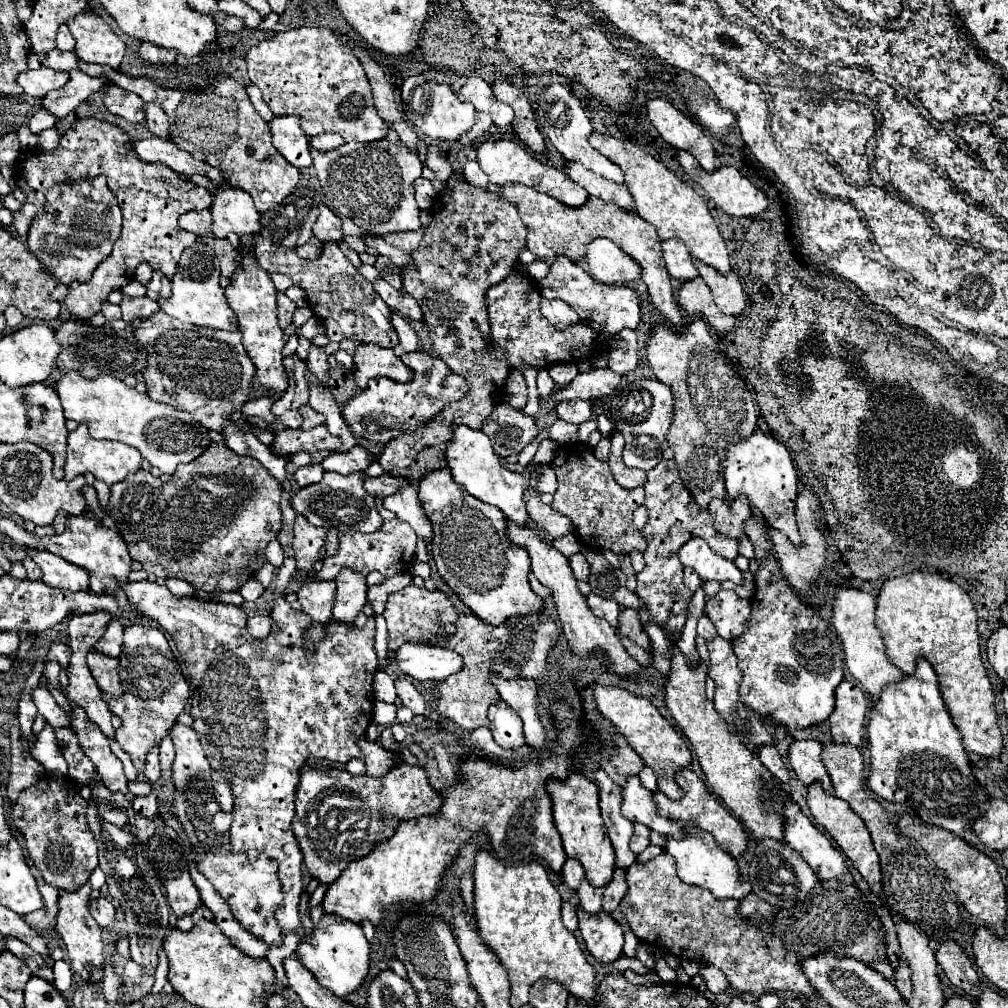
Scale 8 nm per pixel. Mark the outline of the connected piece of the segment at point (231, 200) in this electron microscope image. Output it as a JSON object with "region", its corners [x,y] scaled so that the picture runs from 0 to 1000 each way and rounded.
{"region":[[[215,188],[211,195],[211,231],[223,237],[225,231],[233,233],[255,233],[259,229],[257,209],[251,197],[239,188]]]}

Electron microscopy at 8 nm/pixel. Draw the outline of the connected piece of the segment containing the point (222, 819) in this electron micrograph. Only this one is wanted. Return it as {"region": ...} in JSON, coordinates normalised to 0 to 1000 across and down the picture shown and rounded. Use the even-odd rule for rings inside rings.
{"region":[[[213,807],[209,813],[209,820],[213,824],[213,828],[223,828],[227,824],[229,818],[229,807]]]}

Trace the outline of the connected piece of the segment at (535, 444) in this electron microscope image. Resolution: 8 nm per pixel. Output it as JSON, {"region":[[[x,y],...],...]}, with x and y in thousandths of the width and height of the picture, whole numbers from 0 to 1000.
{"region":[[[534,436],[529,437],[525,439],[517,449],[514,450],[514,458],[518,462],[523,462],[528,459],[529,454],[534,446],[536,438]]]}

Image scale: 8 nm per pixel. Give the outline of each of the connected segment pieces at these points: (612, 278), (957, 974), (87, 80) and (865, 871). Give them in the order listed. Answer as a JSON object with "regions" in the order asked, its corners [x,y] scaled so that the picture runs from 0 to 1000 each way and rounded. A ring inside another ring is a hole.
{"regions":[[[[590,237],[582,243],[582,265],[594,281],[622,283],[636,275],[634,263],[620,253],[610,241],[602,237]]],[[[936,934],[930,943],[928,943],[930,955],[936,959],[936,965],[939,967],[939,971],[955,981],[959,987],[963,987],[965,991],[969,991],[973,985],[973,971],[969,967],[969,963],[965,961],[965,955],[961,953],[961,949],[953,943],[953,939],[945,934]]],[[[72,68],[68,74],[70,74],[70,78],[66,80],[66,84],[63,88],[51,90],[51,92],[47,92],[47,96],[43,96],[43,108],[49,110],[51,114],[55,114],[57,118],[70,112],[90,92],[98,90],[106,82],[106,80],[102,80],[102,76],[88,76],[86,72],[82,72],[78,68]]],[[[809,775],[803,785],[801,785],[801,799],[805,803],[805,809],[809,813],[811,818],[814,818],[826,832],[828,836],[834,840],[834,844],[844,852],[846,860],[854,866],[854,870],[862,876],[864,884],[870,889],[876,888],[875,876],[874,876],[874,860],[872,860],[872,848],[866,840],[866,834],[864,834],[864,828],[856,816],[854,811],[850,811],[844,801],[840,799],[840,795],[832,793],[832,791],[826,791],[826,789],[818,789],[816,781],[813,779],[813,775]]]]}

